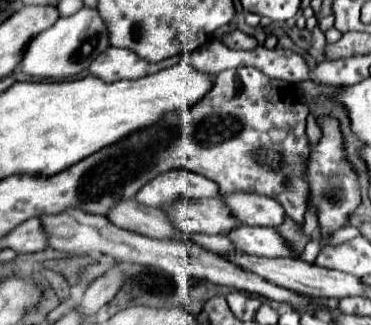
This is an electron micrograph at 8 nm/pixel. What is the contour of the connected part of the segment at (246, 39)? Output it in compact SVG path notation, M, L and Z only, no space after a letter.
M232 31L232 33L228 33L222 41L224 41L226 47L230 47L230 49L238 49L238 51L252 51L252 49L258 47L256 37L246 35L244 31Z

